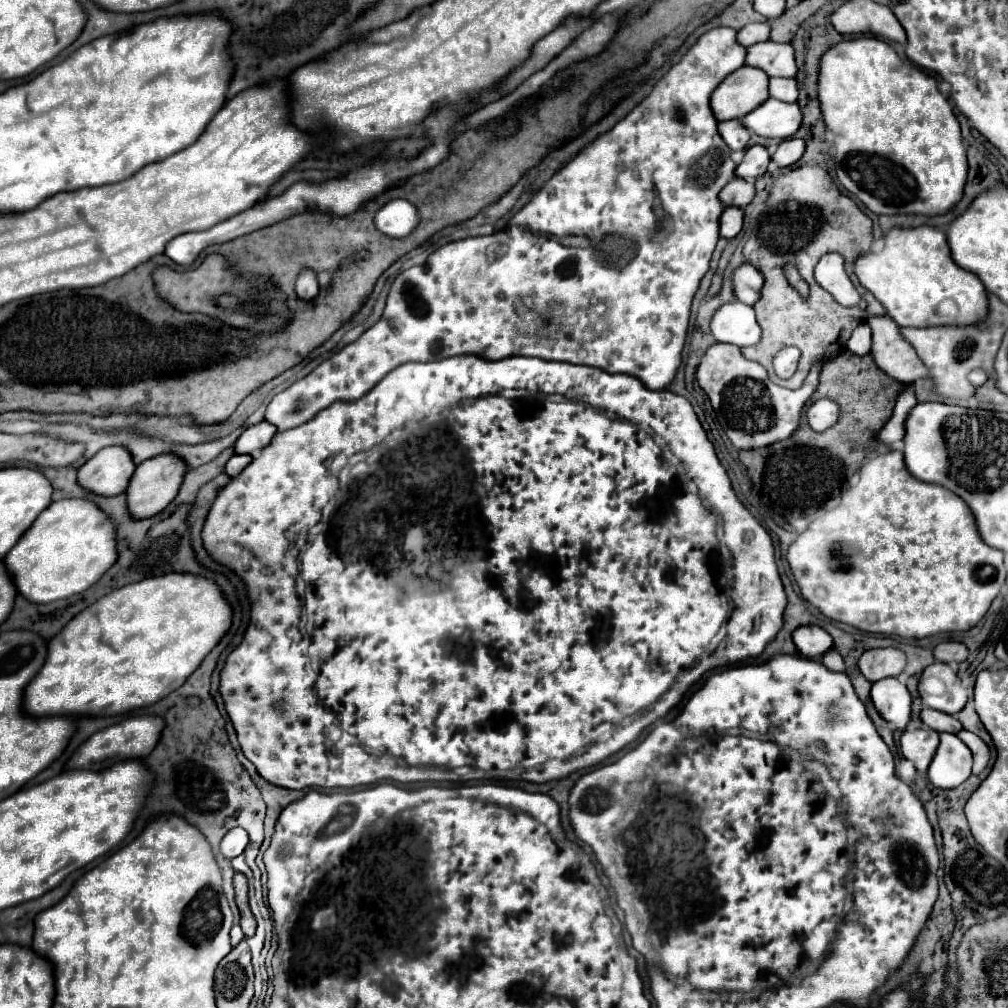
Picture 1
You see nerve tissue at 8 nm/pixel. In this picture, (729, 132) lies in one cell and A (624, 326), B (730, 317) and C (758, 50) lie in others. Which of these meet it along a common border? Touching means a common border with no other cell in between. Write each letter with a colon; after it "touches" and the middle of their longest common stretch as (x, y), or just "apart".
A: touches (722, 137)
B: apart
C: apart

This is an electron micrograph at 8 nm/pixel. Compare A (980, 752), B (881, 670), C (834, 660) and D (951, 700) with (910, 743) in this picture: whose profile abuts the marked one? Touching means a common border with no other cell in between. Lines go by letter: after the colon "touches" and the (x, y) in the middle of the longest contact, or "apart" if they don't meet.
A: apart
B: apart
C: apart
D: apart

